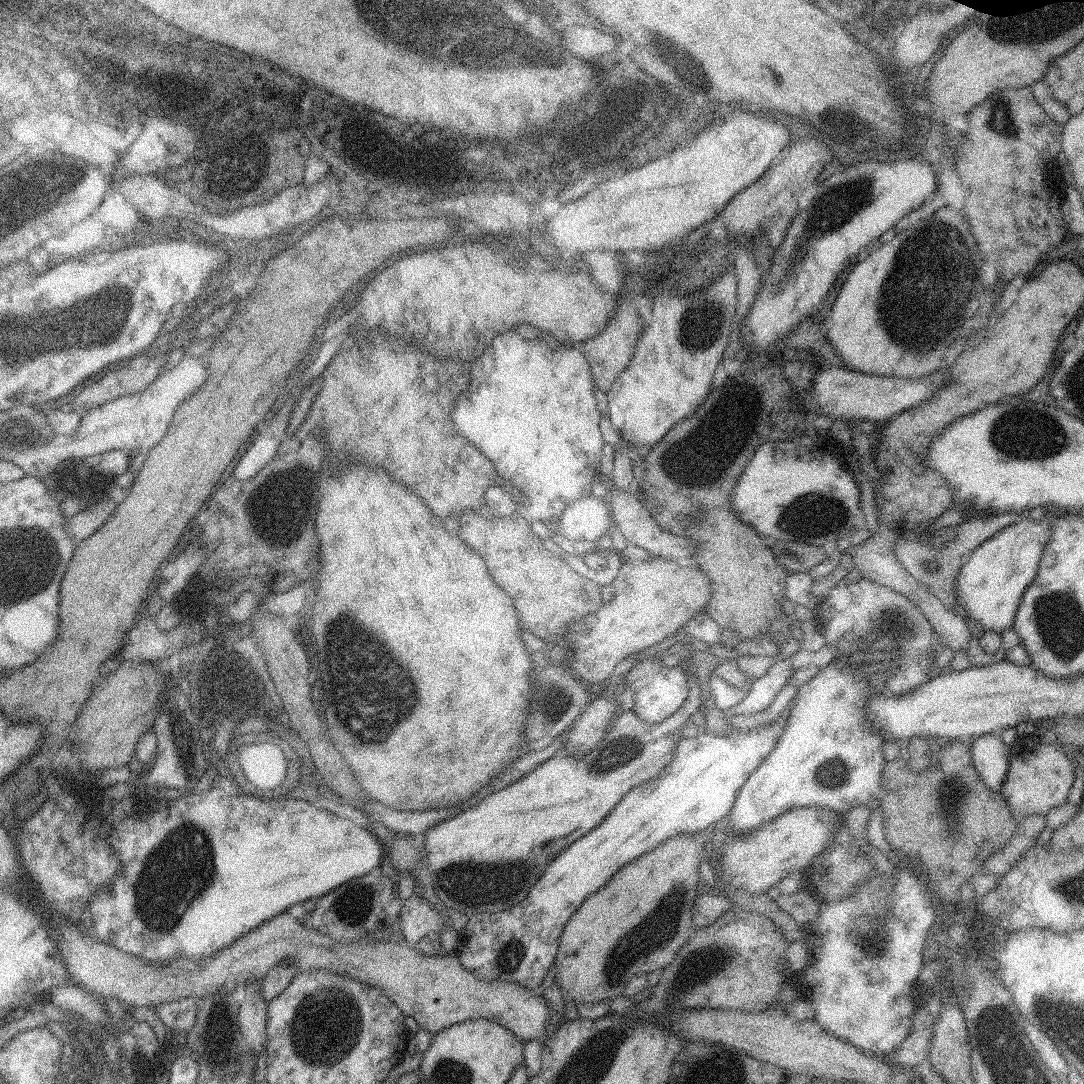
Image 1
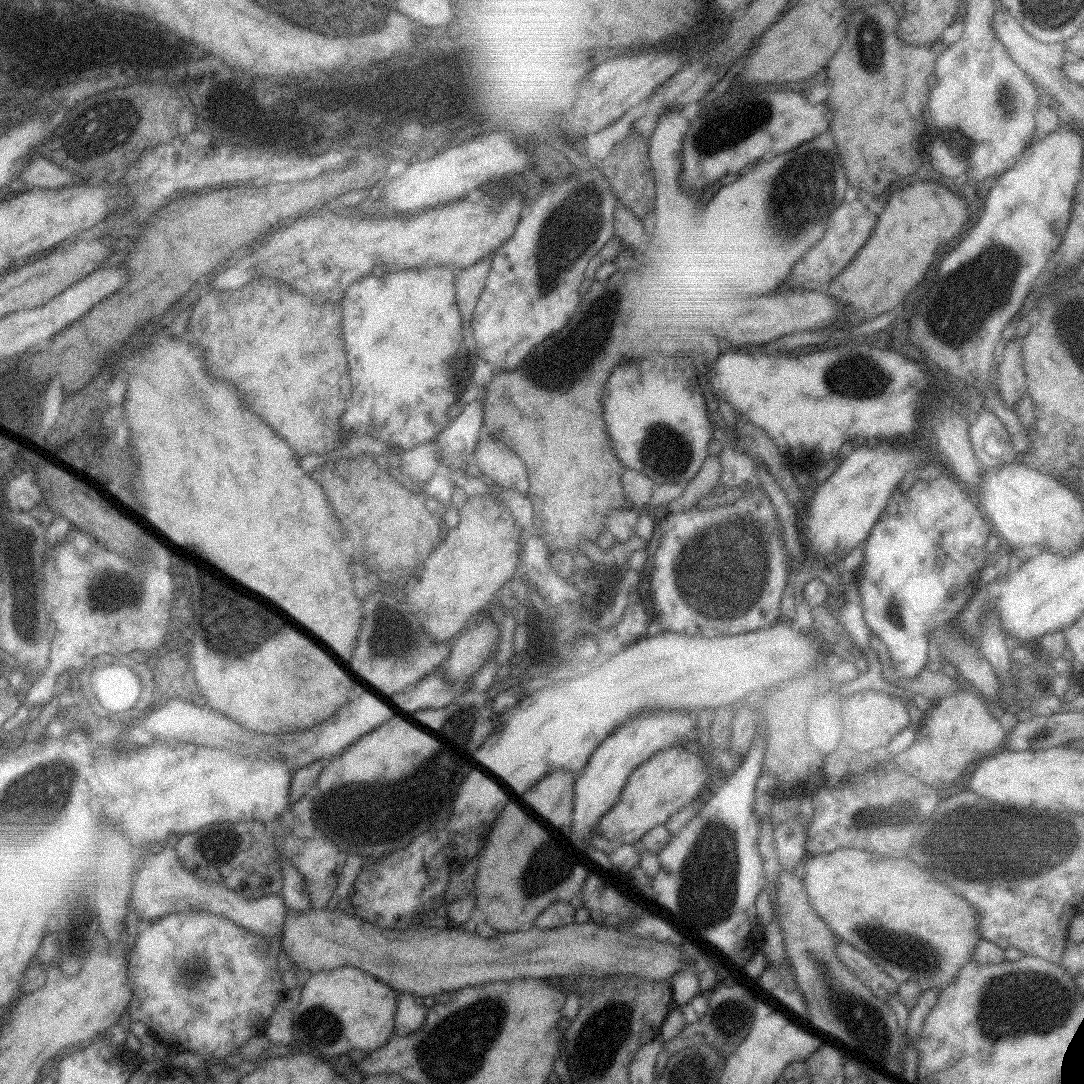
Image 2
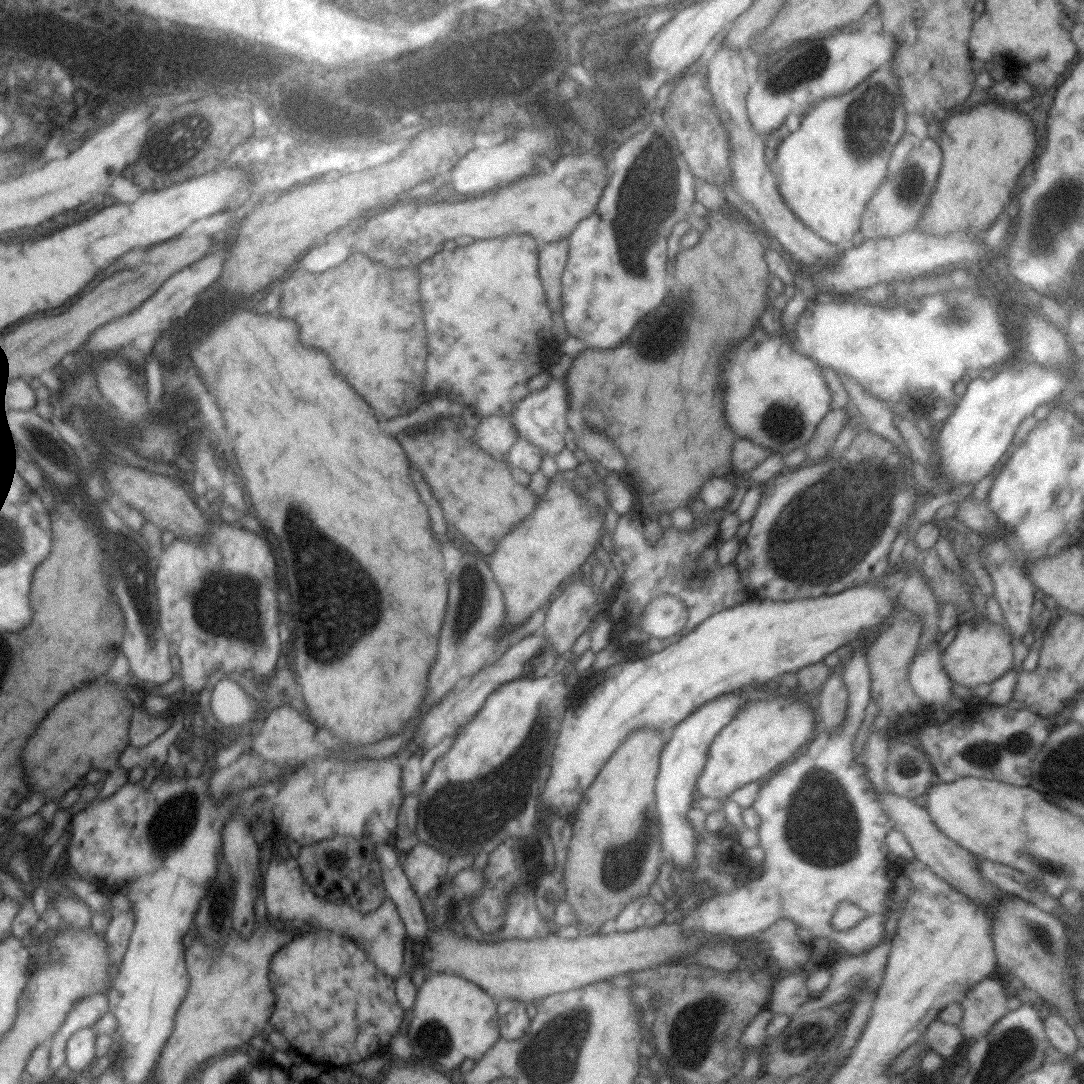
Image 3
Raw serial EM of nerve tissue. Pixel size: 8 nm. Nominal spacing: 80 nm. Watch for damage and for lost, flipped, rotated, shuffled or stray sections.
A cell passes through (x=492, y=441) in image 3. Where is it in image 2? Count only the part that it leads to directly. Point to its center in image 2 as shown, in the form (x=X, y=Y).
(x=418, y=464)

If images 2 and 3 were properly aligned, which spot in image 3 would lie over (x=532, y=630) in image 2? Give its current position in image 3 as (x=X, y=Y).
(x=621, y=604)

